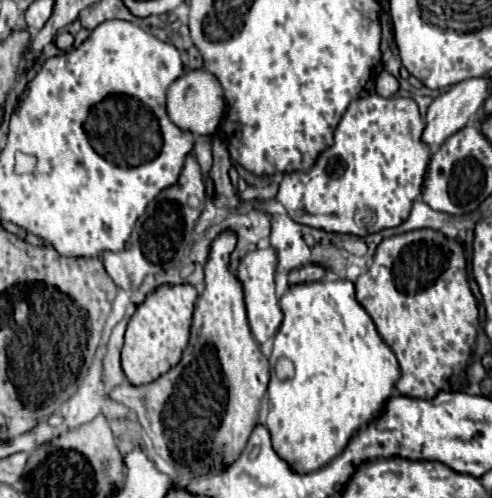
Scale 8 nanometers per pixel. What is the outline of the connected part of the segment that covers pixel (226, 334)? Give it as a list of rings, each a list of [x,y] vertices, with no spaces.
[[[234,230],[220,232],[210,246],[208,262],[204,266],[204,290],[196,300],[190,342],[182,354],[182,360],[150,384],[132,386],[130,382],[124,382],[122,386],[112,390],[112,398],[116,402],[124,404],[126,408],[132,408],[138,414],[142,428],[154,442],[154,450],[166,464],[174,468],[176,478],[180,482],[188,482],[192,476],[206,474],[218,460],[222,464],[230,464],[240,456],[252,428],[258,422],[260,400],[268,388],[268,360],[260,352],[260,344],[254,340],[252,330],[248,326],[242,284],[228,268],[230,254],[234,248]]]

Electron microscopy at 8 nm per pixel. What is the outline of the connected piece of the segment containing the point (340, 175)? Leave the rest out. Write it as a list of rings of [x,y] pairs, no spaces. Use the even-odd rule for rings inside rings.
[[[370,94],[368,98],[358,98],[348,106],[334,132],[334,144],[320,152],[314,166],[306,172],[288,172],[284,174],[276,200],[286,208],[288,216],[294,222],[300,222],[310,228],[338,232],[338,234],[354,234],[366,236],[368,232],[380,232],[386,228],[396,228],[408,220],[412,204],[422,196],[424,178],[428,174],[428,162],[432,158],[430,146],[422,140],[424,118],[420,116],[418,104],[412,98],[404,96],[378,96]],[[358,208],[372,208],[378,216],[376,226],[372,230],[364,230],[354,224],[354,212]]]

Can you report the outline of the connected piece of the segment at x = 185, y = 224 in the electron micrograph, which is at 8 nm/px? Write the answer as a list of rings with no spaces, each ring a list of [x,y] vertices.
[[[190,154],[186,158],[186,164],[180,172],[180,178],[174,186],[164,190],[154,202],[148,204],[144,216],[140,216],[138,224],[134,226],[134,232],[130,236],[130,242],[126,244],[126,250],[122,252],[104,252],[102,260],[106,266],[106,272],[114,280],[114,284],[122,290],[138,288],[146,274],[156,274],[164,268],[164,264],[178,264],[184,258],[184,252],[188,244],[192,242],[192,230],[194,222],[198,220],[206,200],[206,186],[200,174],[200,166]]]

